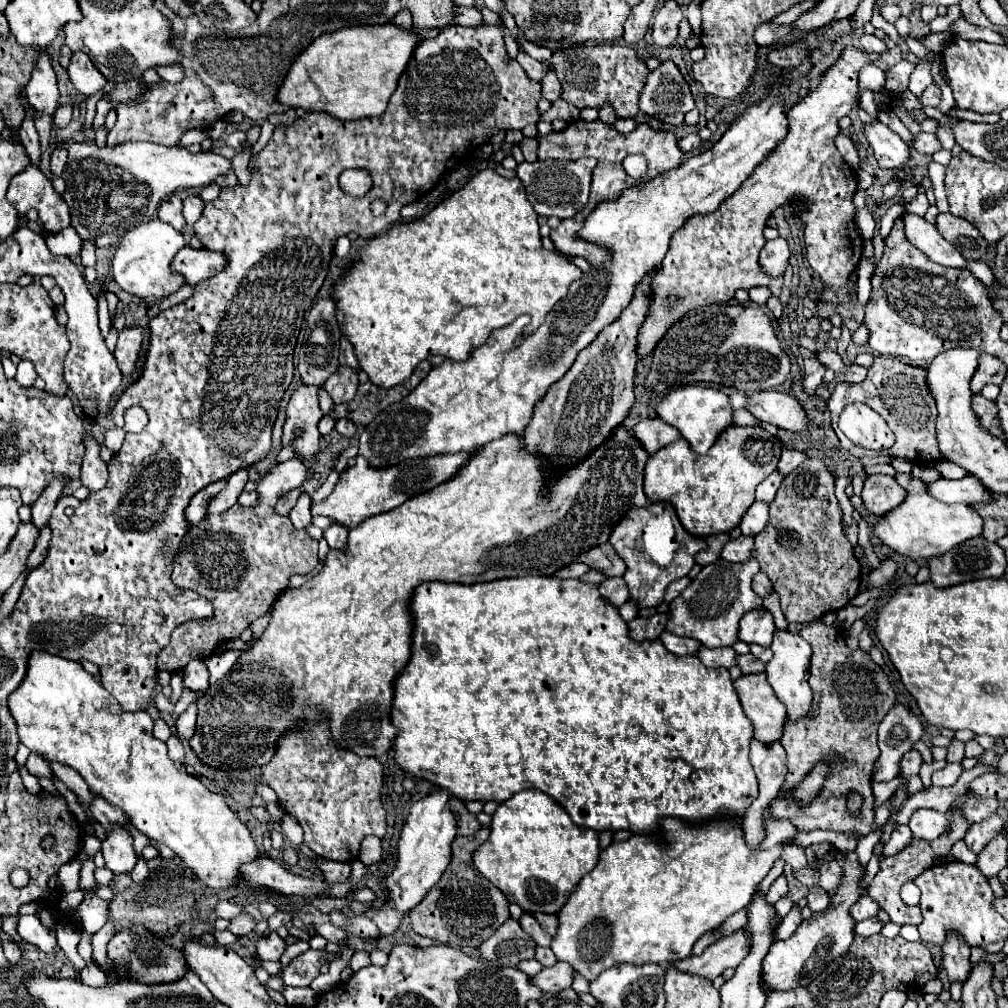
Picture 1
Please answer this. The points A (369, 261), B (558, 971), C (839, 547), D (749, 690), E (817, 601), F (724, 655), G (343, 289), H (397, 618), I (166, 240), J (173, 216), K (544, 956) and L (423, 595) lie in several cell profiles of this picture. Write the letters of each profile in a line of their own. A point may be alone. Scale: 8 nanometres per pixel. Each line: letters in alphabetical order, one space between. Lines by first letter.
A G
B
C E
D
F
H
I
J
K
L

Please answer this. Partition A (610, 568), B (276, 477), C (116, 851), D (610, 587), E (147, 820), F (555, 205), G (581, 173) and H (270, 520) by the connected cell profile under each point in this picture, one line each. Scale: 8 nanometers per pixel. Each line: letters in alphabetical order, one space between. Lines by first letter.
A
B H
C
D
E
F G

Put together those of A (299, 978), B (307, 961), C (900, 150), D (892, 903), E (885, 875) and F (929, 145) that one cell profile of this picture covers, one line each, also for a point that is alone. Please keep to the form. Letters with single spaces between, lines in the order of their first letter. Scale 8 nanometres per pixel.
A B
C
D E
F

